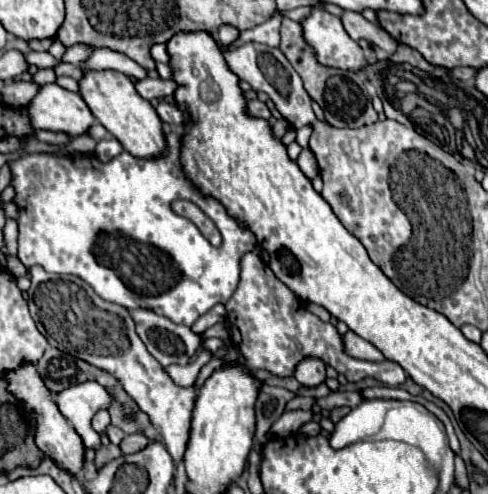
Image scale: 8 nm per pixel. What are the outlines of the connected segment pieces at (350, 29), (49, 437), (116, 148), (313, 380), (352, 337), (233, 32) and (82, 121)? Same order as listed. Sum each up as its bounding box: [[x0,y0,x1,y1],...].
[[342,11,398,55],[4,361,86,477],[96,137,120,161],[294,357,326,387],[343,331,384,361],[216,25,240,47],[26,83,96,137]]

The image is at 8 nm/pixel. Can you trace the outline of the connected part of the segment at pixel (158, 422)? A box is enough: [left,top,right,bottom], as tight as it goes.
[30,265,240,463]

